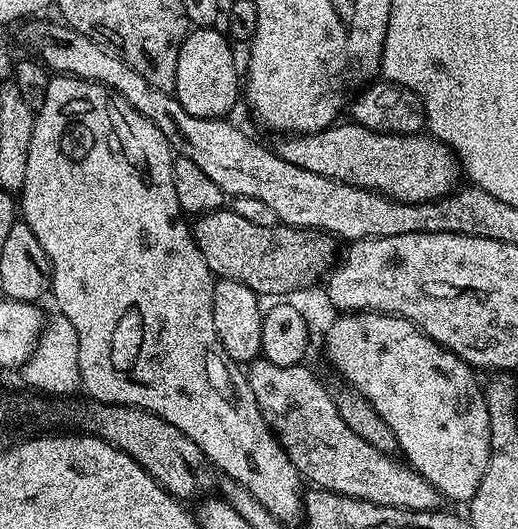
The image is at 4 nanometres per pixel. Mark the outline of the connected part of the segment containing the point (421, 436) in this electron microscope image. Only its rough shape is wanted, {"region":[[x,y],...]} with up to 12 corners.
{"region":[[396,314],[327,330],[340,379],[446,501],[489,464],[476,371]]}

